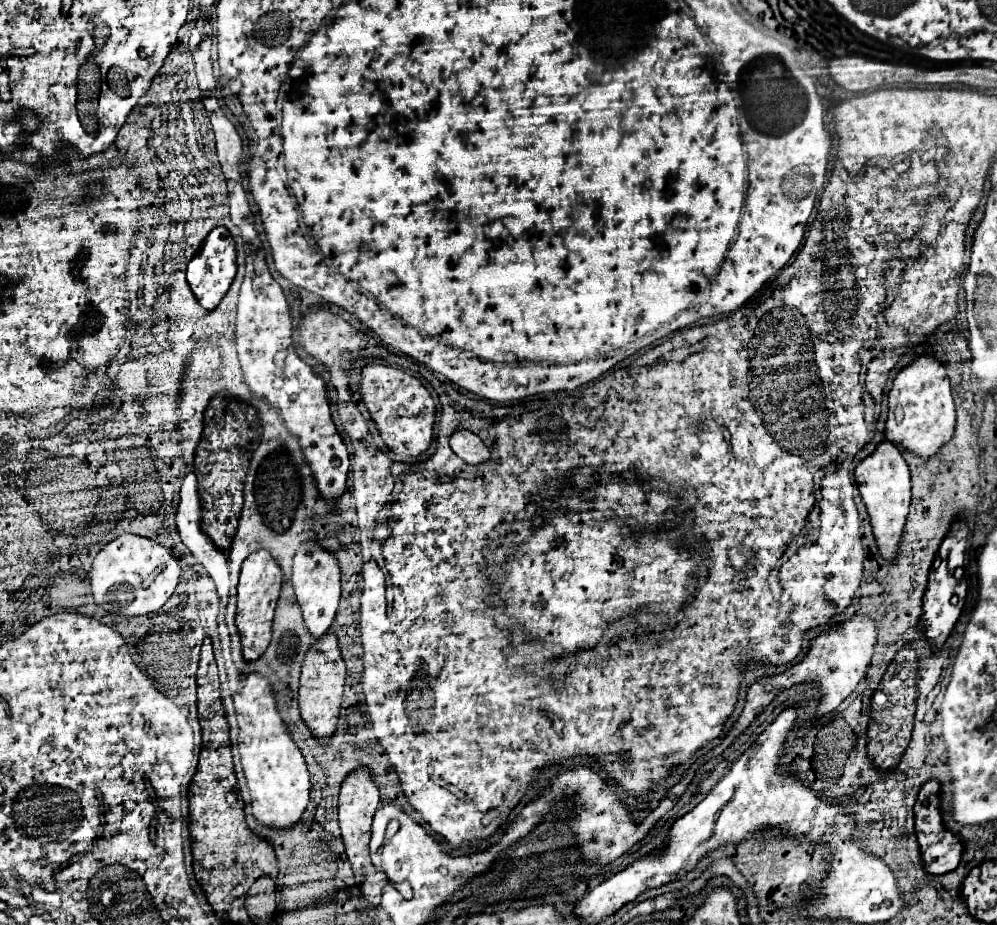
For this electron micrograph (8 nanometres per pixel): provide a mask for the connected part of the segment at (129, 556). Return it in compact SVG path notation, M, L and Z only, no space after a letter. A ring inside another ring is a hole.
M122 534L116 540L108 542L94 558L90 570L92 594L96 604L120 616L142 616L160 610L174 594L178 578L178 558L158 542L136 534Z

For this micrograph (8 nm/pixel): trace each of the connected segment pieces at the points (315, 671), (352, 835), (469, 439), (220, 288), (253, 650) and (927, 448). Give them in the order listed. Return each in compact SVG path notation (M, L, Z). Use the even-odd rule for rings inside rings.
M330 630L324 636L320 636L318 640L314 640L310 650L306 652L306 658L302 664L302 676L300 676L300 692L298 692L302 720L308 724L310 732L318 738L330 736L336 730L342 688L344 688L344 676L346 676L346 666L342 660L338 638Z
M358 766L356 770L352 770L342 786L340 786L340 796L338 796L338 816L340 816L340 830L342 830L342 840L346 846L346 856L352 864L352 870L356 874L356 878L364 878L366 874L370 874L370 854L368 854L368 842L372 836L372 816L380 804L380 792L378 786L372 778L370 768L366 766Z
M458 430L452 434L452 452L466 464L484 464L490 460L490 450L480 440L480 436L470 430Z
M232 236L206 238L198 256L190 260L186 274L198 302L206 310L216 308L236 274L236 244Z
M260 548L246 556L246 560L242 562L242 570L240 570L238 612L236 612L236 626L240 630L242 652L246 660L256 660L258 656L262 656L264 648L270 644L274 606L280 596L280 584L282 584L282 570L276 558L266 548Z
M922 354L916 356L908 366L904 366L894 382L892 390L888 394L888 420L886 420L886 438L890 442L896 442L910 452L928 458L938 452L942 444L946 444L952 438L954 432L954 402L952 402L952 388L946 374L946 366L938 362L934 356ZM896 406L902 406L902 414L896 416Z

